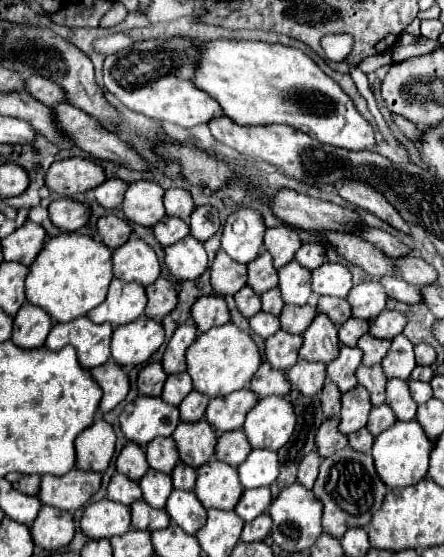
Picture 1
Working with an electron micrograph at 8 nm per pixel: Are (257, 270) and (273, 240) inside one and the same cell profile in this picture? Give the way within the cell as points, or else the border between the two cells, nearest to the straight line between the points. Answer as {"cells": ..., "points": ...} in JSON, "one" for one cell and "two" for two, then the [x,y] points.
{"cells":"two","points":[[262,250],[266,250],[272,256],[273,264],[275,265],[275,268],[277,270]]}

